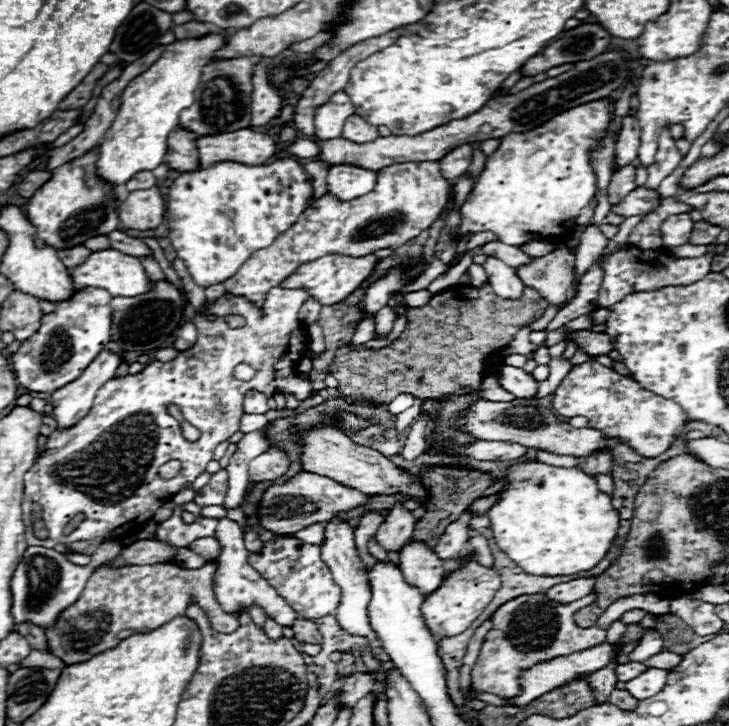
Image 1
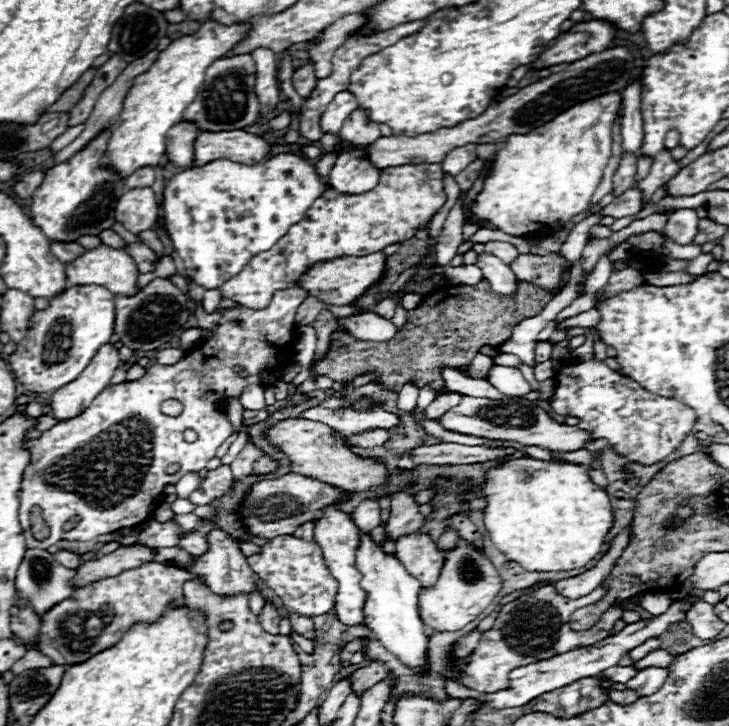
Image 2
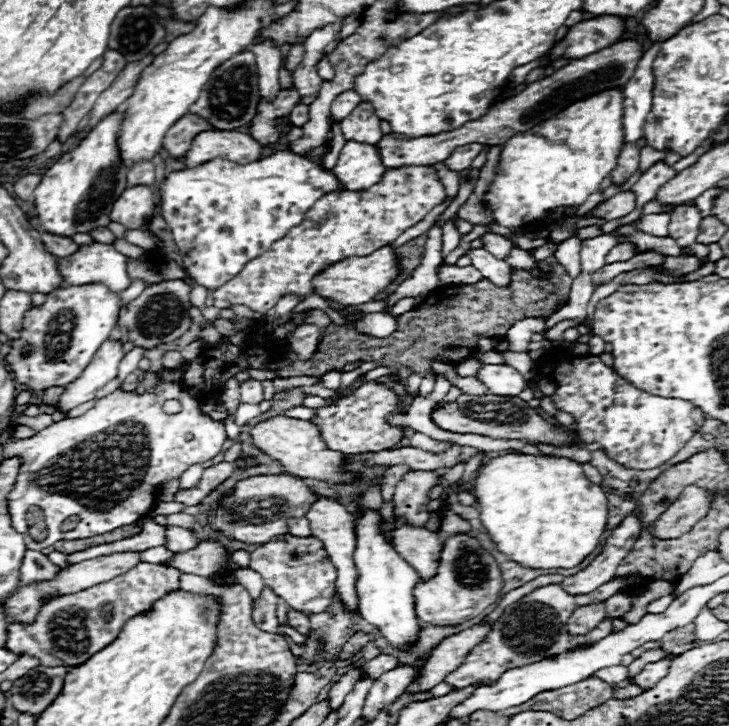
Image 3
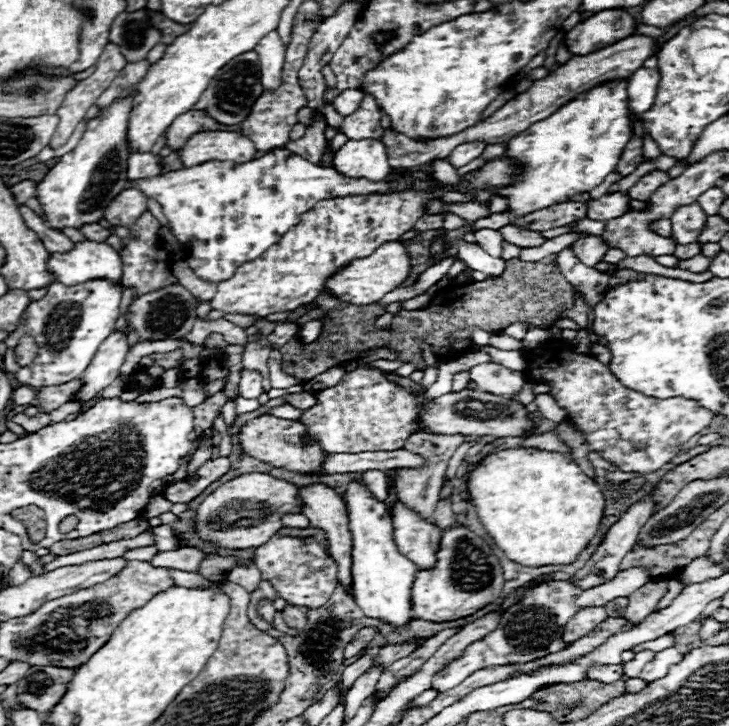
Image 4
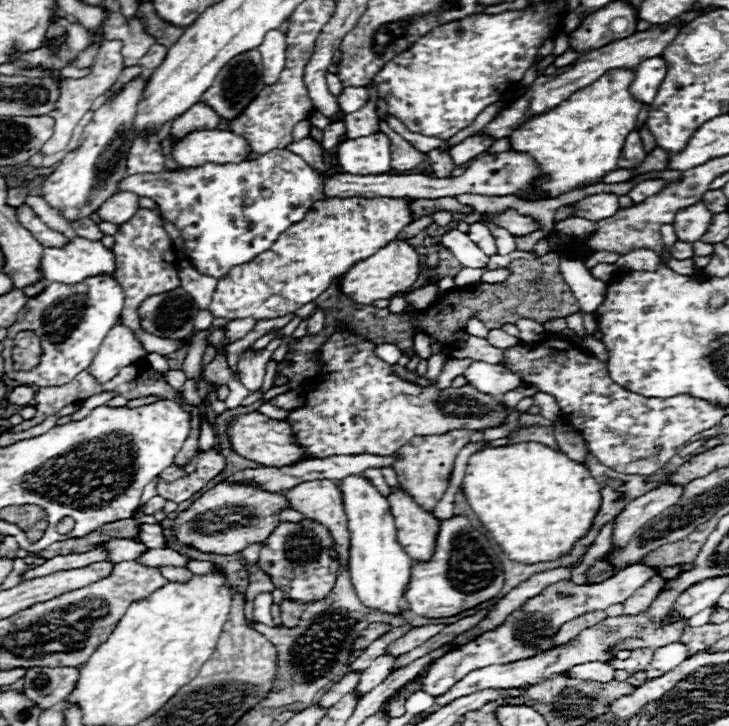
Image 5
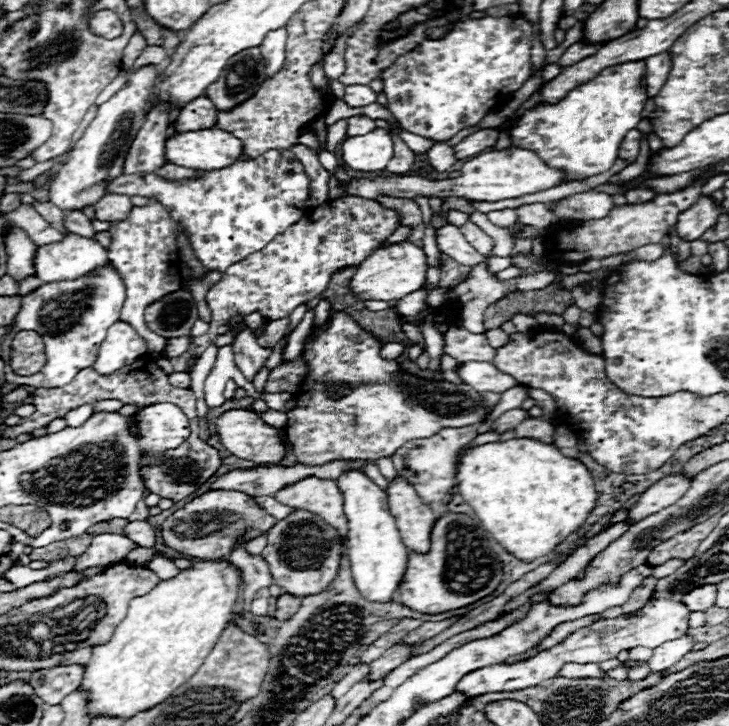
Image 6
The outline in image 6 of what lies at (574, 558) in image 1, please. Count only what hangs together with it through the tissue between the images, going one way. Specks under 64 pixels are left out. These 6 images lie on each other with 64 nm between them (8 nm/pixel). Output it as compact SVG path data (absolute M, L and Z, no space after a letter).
M512 438L512 440L506 440L506 442L490 442L490 444L482 444L482 446L474 446L470 450L466 450L466 446L462 450L458 450L458 460L456 460L456 486L458 486L458 492L462 494L464 502L470 504L470 508L476 512L476 518L480 520L482 528L502 546L506 548L510 554L514 554L518 560L534 560L546 552L550 552L556 544L560 544L570 532L578 530L582 526L582 522L588 518L588 514L592 512L594 504L596 504L596 498L598 498L598 492L594 490L594 478L590 476L588 468L576 460L576 458L568 458L564 454L560 454L560 450L554 446L554 444L544 444L540 440L534 440L534 438Z

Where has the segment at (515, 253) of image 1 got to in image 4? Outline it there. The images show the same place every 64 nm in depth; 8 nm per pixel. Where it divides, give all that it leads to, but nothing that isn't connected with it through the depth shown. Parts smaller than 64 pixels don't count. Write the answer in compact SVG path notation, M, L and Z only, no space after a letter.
M490 228L476 230L472 240L478 242L478 246L484 252L490 252L490 256L494 256L494 258L502 256L502 236L498 234L498 230L490 230Z

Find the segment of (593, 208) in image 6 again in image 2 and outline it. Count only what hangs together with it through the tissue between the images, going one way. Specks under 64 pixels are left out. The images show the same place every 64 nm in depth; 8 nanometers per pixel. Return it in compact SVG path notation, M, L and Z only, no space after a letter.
M632 188L630 192L624 192L622 196L616 196L608 206L604 206L602 216L612 216L612 218L632 216L632 214L638 214L640 208L642 208L640 190Z

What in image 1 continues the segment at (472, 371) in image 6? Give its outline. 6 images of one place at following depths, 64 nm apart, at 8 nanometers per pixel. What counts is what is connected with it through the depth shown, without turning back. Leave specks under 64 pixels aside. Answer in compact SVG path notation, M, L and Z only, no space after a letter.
M502 366L498 370L498 382L506 392L514 394L516 398L532 398L538 390L538 382L522 368L514 366Z

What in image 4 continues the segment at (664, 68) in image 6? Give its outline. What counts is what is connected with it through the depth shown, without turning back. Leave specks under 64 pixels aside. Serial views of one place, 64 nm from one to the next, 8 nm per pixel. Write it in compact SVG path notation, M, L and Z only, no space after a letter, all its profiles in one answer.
M654 53L628 80L628 100L630 100L630 110L636 114L636 120L646 110L652 108L658 82L660 82L660 70L658 70L656 53Z

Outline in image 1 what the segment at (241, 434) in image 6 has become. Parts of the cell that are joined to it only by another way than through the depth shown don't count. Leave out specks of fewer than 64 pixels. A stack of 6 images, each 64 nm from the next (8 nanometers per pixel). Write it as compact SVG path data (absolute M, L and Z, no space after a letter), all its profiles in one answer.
M314 426L310 430L300 430L302 436L302 470L318 476L326 476L338 480L338 484L346 484L348 488L356 488L366 494L396 494L404 492L410 498L428 498L426 488L418 480L410 480L406 472L394 466L386 456L376 450L354 444L346 434L342 434L334 426Z

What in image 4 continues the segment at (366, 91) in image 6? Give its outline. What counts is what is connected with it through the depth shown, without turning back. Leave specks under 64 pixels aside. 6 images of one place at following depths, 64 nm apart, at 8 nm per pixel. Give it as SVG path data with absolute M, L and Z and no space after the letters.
M350 88L350 92L342 92L334 98L334 108L338 110L338 114L348 116L354 110L358 110L362 98L364 98L364 92L360 88Z

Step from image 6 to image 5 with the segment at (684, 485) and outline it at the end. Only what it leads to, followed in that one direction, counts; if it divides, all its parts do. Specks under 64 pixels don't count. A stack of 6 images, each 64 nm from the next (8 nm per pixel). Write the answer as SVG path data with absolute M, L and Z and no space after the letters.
M670 482L660 484L658 488L642 494L640 498L632 500L620 514L614 526L614 534L612 534L612 544L614 546L624 546L630 536L650 518L658 516L660 512L664 512L666 508L670 508L672 504L676 504L680 500L684 492L684 486L676 486Z

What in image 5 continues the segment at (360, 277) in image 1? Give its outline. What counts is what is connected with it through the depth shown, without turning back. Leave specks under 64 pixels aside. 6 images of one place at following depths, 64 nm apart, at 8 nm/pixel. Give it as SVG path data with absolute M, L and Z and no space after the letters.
M394 240L380 248L374 256L354 264L342 280L342 290L358 304L372 304L374 300L388 300L390 296L396 296L400 292L406 292L416 286L416 280L420 276L420 254L414 246Z

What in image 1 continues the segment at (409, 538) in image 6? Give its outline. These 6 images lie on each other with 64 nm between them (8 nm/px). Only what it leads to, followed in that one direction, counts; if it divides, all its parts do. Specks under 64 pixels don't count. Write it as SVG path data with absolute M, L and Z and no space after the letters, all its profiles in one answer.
M408 542L400 550L400 570L406 582L418 586L424 596L434 592L448 570L448 560L436 556L424 542Z

